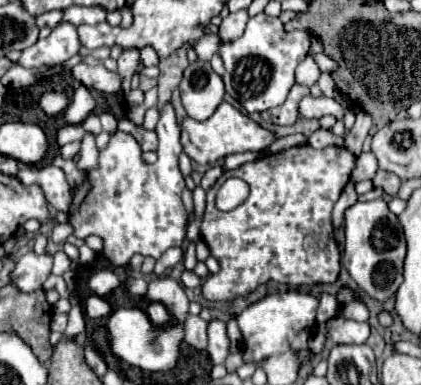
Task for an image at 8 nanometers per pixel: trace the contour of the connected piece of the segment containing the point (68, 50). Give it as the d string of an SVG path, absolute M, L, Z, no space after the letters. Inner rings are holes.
M59 23L47 39L39 39L33 47L21 51L23 67L41 67L45 63L63 63L77 55L81 43L77 35L77 25Z

